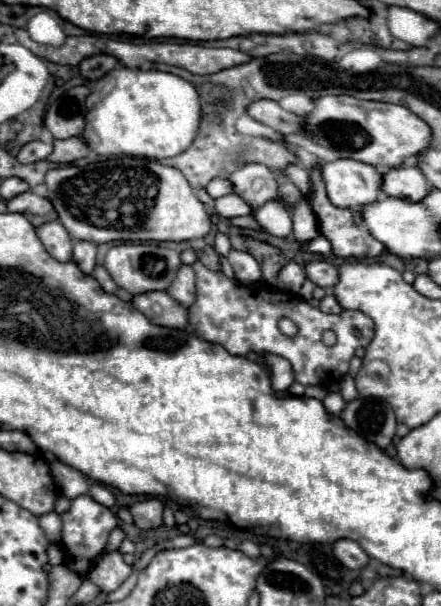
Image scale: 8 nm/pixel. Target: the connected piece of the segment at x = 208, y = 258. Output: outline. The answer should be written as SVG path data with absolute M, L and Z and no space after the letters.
M205 247L205 249L197 251L197 253L199 253L199 261L201 261L207 269L211 269L211 271L219 271L219 269L221 269L219 255L217 255L217 251L215 251L213 247Z

